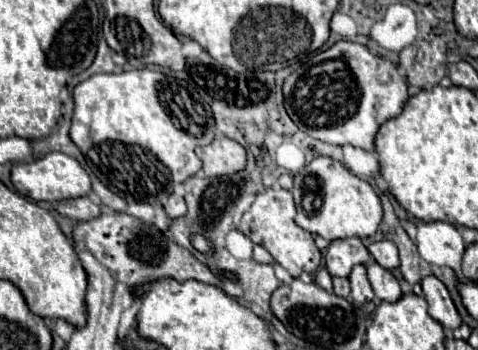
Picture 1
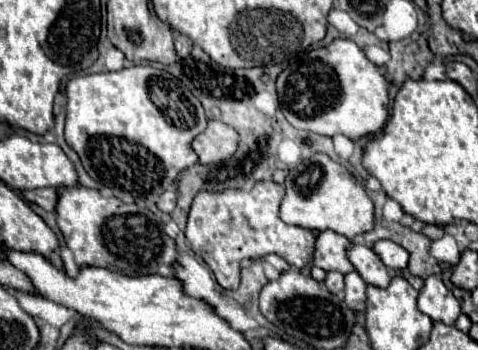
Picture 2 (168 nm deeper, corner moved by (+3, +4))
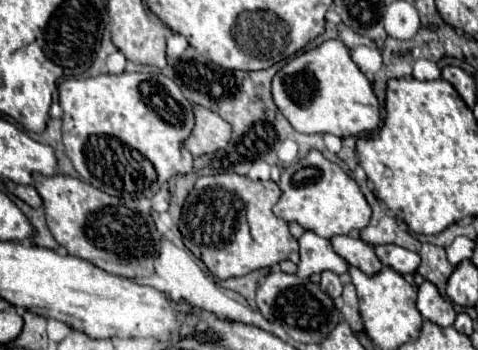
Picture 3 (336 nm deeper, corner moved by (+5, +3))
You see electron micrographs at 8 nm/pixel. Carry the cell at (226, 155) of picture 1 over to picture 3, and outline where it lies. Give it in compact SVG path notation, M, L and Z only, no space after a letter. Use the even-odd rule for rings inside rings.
M193 105L193 113L195 113L195 127L185 141L185 149L193 157L199 157L199 155L215 153L215 151L227 147L227 143L231 139L229 123L225 119L221 119L217 113L209 111L201 105Z

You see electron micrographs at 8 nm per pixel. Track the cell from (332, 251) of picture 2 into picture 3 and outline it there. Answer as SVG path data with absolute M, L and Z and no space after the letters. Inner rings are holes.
M305 231L299 237L299 269L297 269L297 277L299 279L307 279L313 273L321 273L321 271L337 271L337 275L347 273L347 261L343 257L339 257L329 239L319 237L315 231Z

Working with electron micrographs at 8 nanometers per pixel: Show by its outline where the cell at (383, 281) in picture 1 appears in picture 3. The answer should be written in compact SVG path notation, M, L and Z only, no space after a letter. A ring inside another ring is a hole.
M335 235L331 239L333 251L337 251L337 255L341 255L349 265L361 269L367 275L375 275L377 271L381 271L381 261L375 255L375 249L361 241L359 237L353 235Z

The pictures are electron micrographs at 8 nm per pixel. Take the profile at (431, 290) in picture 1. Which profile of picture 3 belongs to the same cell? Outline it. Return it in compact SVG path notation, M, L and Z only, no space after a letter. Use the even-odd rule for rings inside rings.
M425 281L421 287L419 287L419 295L417 295L417 309L419 313L423 315L423 319L427 321L433 321L441 327L447 327L447 325L453 325L455 321L455 309L453 309L453 303L449 299L445 299L437 287L429 281Z

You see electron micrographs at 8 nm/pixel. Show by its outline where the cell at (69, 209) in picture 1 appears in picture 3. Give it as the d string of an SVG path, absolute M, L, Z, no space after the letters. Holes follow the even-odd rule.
M5 181L5 189L11 195L19 197L21 201L25 201L29 207L35 207L37 209L37 207L43 205L43 201L41 201L41 197L39 197L39 193L35 191L33 185L19 185L19 183L13 183L13 181Z

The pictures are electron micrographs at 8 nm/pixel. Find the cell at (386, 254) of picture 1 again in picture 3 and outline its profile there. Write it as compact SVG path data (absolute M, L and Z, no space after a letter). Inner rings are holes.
M377 245L375 253L383 265L393 267L401 275L415 273L419 263L421 263L421 257L415 251L409 251L409 249L399 247L399 245Z

